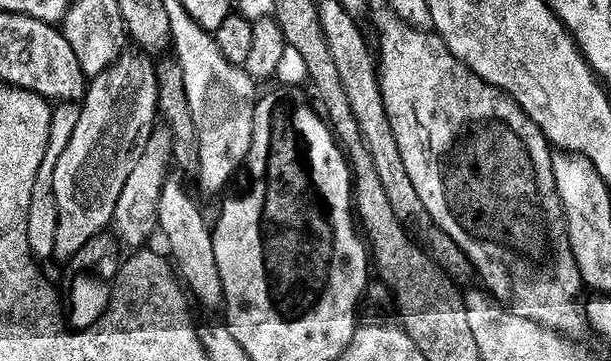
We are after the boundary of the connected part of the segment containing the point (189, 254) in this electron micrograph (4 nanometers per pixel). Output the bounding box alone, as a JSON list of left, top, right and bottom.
[157,181,224,309]

